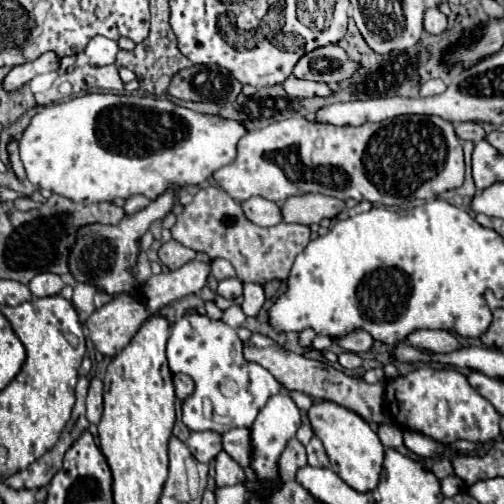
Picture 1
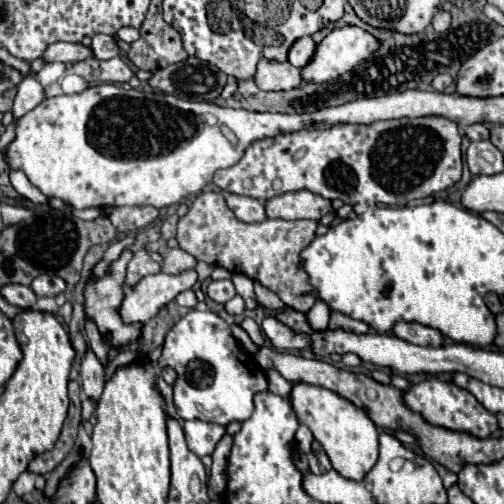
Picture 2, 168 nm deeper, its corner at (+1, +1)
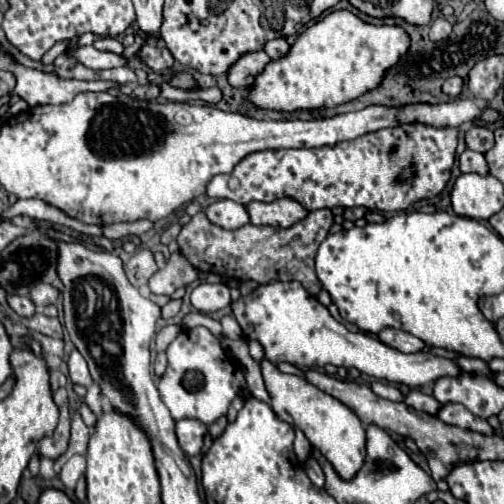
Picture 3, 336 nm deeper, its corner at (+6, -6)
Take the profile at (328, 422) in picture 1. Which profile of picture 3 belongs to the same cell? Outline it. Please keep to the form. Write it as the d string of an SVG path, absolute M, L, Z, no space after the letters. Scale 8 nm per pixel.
M268 359L260 361L260 369L266 383L266 391L270 393L270 407L274 409L274 413L292 427L302 429L312 447L316 447L332 463L332 467L342 479L352 479L366 457L364 427L360 419L354 415L354 411L350 411L332 395L308 383L304 377L278 371L278 367Z

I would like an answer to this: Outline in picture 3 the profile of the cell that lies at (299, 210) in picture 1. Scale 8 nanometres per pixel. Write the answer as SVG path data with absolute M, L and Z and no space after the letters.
M276 199L270 203L252 201L246 205L252 225L272 225L272 227L292 227L308 215L308 211L294 199Z

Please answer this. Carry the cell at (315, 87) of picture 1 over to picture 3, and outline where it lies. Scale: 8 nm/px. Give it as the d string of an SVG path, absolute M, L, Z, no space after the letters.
M252 51L250 55L242 55L238 59L238 63L234 63L234 67L230 67L230 71L226 73L226 79L232 87L246 89L254 81L254 77L258 73L262 73L262 69L266 67L268 61L270 61L270 57L264 51Z

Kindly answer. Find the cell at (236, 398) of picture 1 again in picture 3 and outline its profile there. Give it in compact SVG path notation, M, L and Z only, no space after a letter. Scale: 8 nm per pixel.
M206 327L182 329L166 349L166 355L168 367L158 381L158 391L176 421L190 417L210 425L226 415L234 397L248 395L240 363L220 347L218 339Z

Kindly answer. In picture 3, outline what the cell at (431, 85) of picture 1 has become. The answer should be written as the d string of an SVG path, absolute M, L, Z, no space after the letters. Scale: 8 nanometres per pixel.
M450 77L446 83L444 83L444 87L442 87L442 91L446 93L446 95L458 95L460 91L462 91L462 85L464 85L464 79L462 77Z

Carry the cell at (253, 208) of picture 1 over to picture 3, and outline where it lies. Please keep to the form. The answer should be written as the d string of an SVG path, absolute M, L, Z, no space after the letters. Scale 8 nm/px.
M230 199L214 201L212 205L206 207L204 213L210 219L210 223L224 227L224 229L240 229L242 225L246 225L250 221L246 207L236 201L230 201Z

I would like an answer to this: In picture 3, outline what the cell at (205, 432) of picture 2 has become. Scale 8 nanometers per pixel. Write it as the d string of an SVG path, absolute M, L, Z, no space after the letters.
M180 419L176 421L176 437L178 445L188 455L198 455L204 443L206 425L198 423L198 419Z

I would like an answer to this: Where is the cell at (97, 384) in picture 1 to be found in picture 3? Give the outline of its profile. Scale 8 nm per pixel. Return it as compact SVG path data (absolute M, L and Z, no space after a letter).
M74 349L68 357L68 371L70 371L70 379L72 383L78 383L78 385L84 385L84 387L90 387L92 385L92 377L88 373L88 365L84 361L84 357Z

